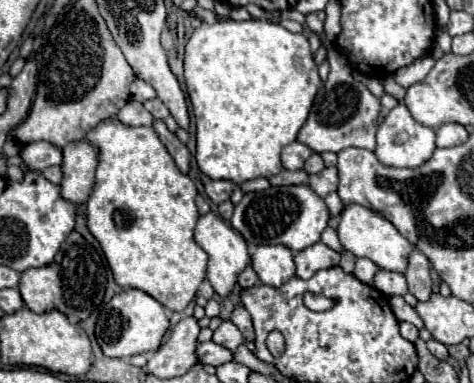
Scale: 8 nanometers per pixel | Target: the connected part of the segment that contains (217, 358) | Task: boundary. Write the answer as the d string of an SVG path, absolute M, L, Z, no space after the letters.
M208 341L208 343L198 345L198 359L204 365L218 367L218 365L224 365L226 361L234 361L234 351L226 349L224 345L218 345L214 341Z

